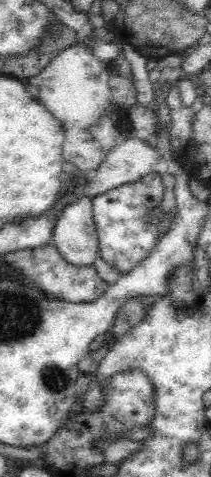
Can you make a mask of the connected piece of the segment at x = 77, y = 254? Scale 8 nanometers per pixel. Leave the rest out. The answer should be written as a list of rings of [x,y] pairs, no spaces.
[[[87,195],[77,198],[74,204],[63,208],[54,223],[51,240],[55,249],[59,251],[59,256],[77,267],[94,266],[98,257],[98,237],[92,214],[92,198]]]

